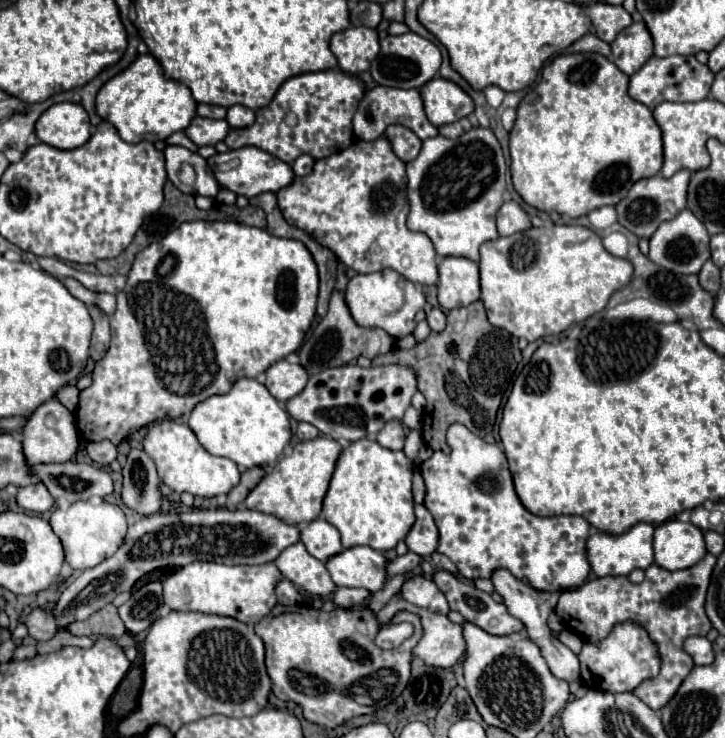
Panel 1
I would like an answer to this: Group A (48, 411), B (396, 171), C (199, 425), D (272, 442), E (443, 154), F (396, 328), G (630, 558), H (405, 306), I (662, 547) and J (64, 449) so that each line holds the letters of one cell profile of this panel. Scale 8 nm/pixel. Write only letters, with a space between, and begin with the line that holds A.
A J
B
C D
E
F H
G
I

